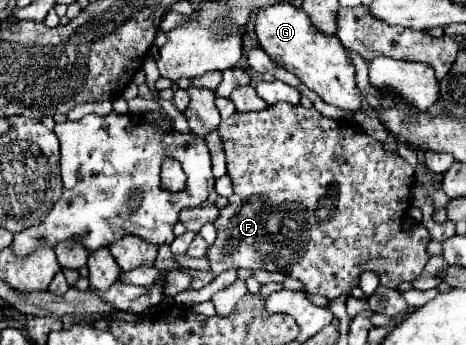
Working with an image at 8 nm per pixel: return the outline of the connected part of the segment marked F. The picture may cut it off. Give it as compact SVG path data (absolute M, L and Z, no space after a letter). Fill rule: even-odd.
M278 102L274 106L264 108L262 112L246 112L246 114L238 114L234 112L228 120L222 120L218 126L218 134L222 138L222 146L224 146L224 154L226 154L226 166L228 166L228 176L234 182L234 192L228 198L228 206L224 206L220 210L220 216L216 218L214 226L218 232L216 242L206 250L206 258L210 262L210 272L214 276L234 268L248 268L248 270L268 270L268 272L280 272L284 276L296 278L304 284L308 294L318 294L324 298L338 298L342 294L348 294L352 288L358 286L358 276L366 270L376 272L380 278L380 284L388 286L388 288L398 288L400 282L408 280L416 280L420 276L420 272L424 270L424 264L428 262L428 254L426 254L426 246L430 242L430 234L426 227L416 224L412 229L412 234L404 234L402 232L402 218L406 216L406 210L410 208L410 200L412 200L412 184L414 184L414 168L396 152L386 152L384 144L380 144L378 140L374 140L372 136L360 132L358 128L350 126L350 124L342 124L338 120L330 120L324 118L316 108L302 108L286 104L286 102Z

